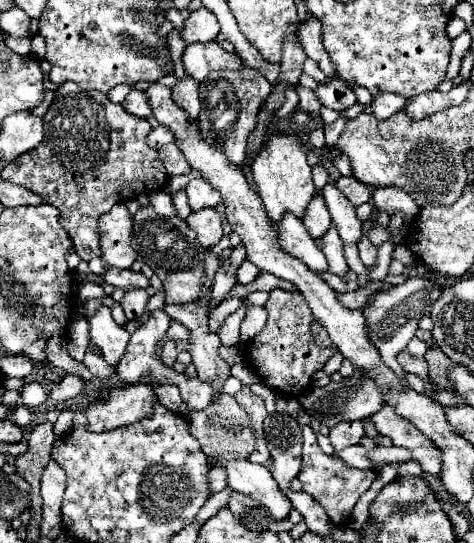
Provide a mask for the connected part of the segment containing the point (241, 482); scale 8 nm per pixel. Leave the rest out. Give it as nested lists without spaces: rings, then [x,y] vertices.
[[[217,460],[225,466],[227,476],[229,476],[229,488],[241,494],[251,496],[259,504],[267,506],[271,516],[275,520],[287,520],[289,512],[293,508],[291,500],[281,492],[279,484],[273,480],[271,472],[261,466],[253,464],[249,460]]]

